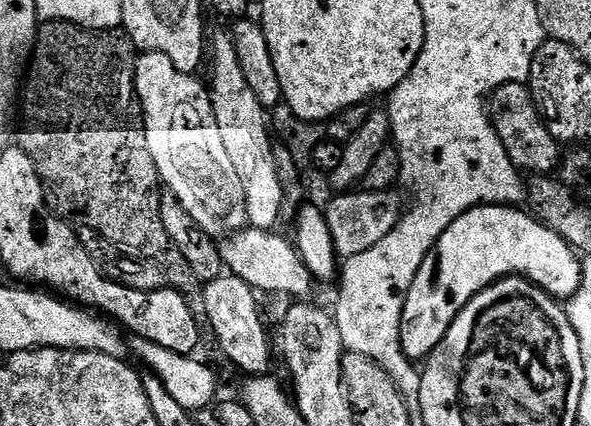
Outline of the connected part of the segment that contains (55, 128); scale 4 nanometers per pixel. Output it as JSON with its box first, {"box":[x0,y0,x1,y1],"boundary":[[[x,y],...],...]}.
{"box":[17,20,238,384],"boundary":[[[48,20],[40,23],[35,34],[35,46],[31,49],[29,63],[25,68],[25,79],[21,84],[21,104],[23,100],[23,117],[18,117],[17,128],[19,124],[19,140],[17,146],[29,154],[33,166],[37,166],[37,174],[43,183],[43,193],[47,199],[47,204],[52,212],[61,220],[66,220],[72,226],[79,228],[88,228],[93,230],[97,235],[104,236],[114,248],[119,248],[126,252],[127,255],[148,261],[152,264],[159,265],[163,273],[167,276],[167,283],[175,291],[187,297],[189,310],[193,310],[193,322],[197,322],[197,334],[199,335],[199,345],[194,348],[191,355],[194,360],[206,362],[215,372],[216,379],[220,383],[226,384],[234,380],[238,375],[238,368],[233,361],[228,358],[227,354],[221,349],[221,342],[217,342],[217,333],[213,330],[213,322],[209,322],[209,314],[205,314],[205,298],[203,297],[203,284],[189,270],[189,262],[181,258],[181,250],[173,246],[169,234],[165,231],[165,222],[161,222],[161,181],[157,162],[153,162],[153,154],[149,154],[149,142],[145,138],[143,129],[143,117],[139,106],[139,98],[135,94],[135,62],[137,59],[137,49],[127,35],[119,30],[104,30],[102,28],[82,28],[76,24],[70,24],[67,20]]]}

